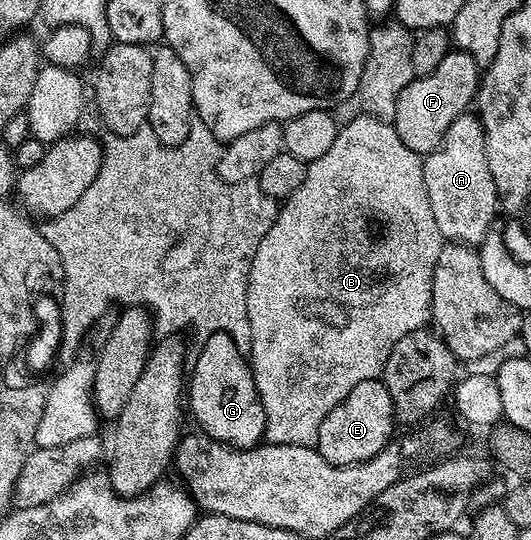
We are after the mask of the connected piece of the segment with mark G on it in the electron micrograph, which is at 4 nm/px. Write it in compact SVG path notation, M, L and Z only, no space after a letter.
M214 333L204 342L187 383L188 410L189 407L193 410L193 419L201 426L198 428L217 443L232 449L258 446L263 439L265 419L257 401L250 364L228 335Z

